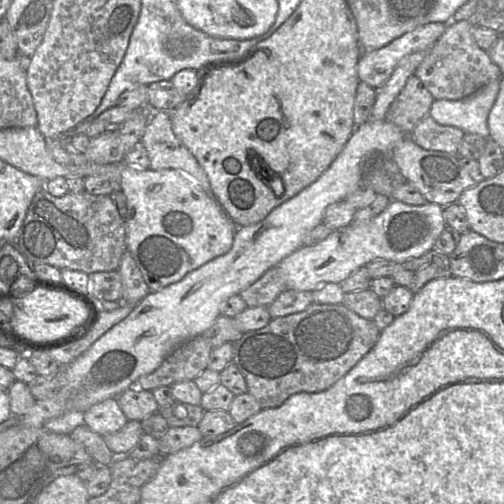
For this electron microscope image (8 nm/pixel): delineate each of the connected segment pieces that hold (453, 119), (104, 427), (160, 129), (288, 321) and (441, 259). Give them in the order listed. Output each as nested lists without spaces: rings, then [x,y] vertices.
[[[501,78],[492,80],[473,94],[459,100],[436,99],[430,115],[441,125],[489,138],[488,115],[499,93]]]
[[[109,398],[86,410],[84,422],[91,430],[103,436],[120,430],[128,419],[120,408],[117,398]]]
[[[154,110],[141,143],[147,150],[151,169],[179,169],[190,175],[207,193],[212,194],[207,174],[195,156],[175,135],[171,114]]]
[[[313,303],[301,312],[273,318],[263,328],[244,333],[233,343],[232,362],[243,374],[247,392],[255,397],[261,408],[275,408],[293,394],[330,388],[373,348],[380,333],[372,319],[359,316],[342,303]]]
[[[435,249],[398,264],[390,277],[396,286],[404,286],[414,294],[427,282],[451,276],[449,256]]]

